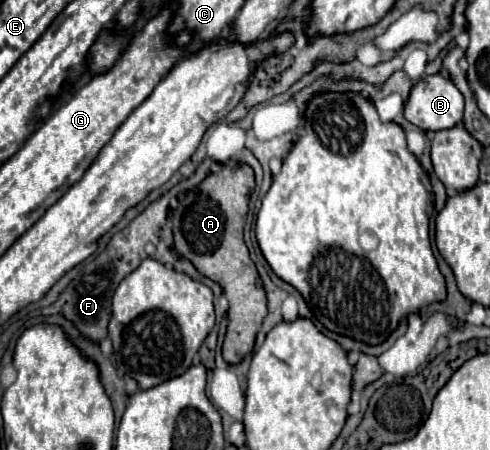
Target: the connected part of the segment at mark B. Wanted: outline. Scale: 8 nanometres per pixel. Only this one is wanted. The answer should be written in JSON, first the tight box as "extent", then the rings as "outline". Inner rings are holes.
{"extent":[404,75,464,131],"outline":[[[430,75],[420,79],[408,97],[404,117],[424,129],[440,131],[462,123],[464,97],[450,79],[442,75]]]}

